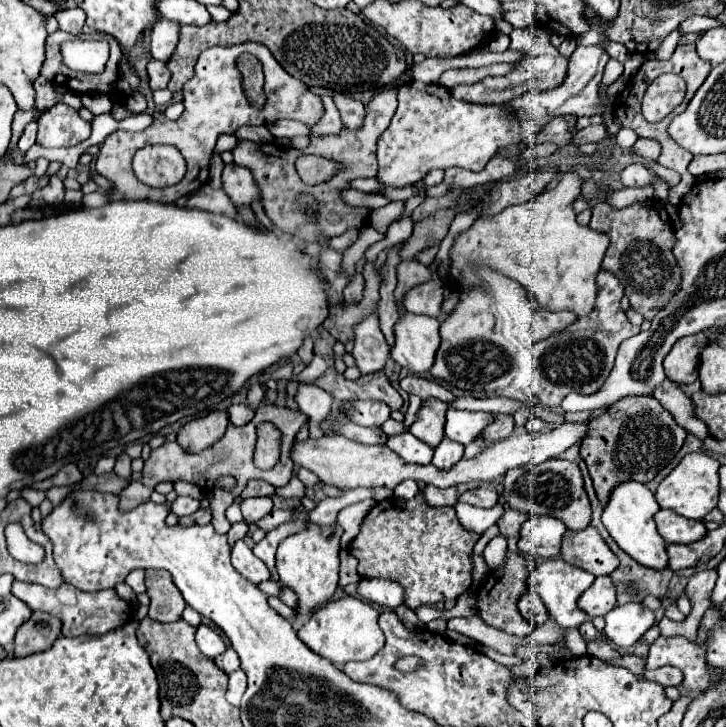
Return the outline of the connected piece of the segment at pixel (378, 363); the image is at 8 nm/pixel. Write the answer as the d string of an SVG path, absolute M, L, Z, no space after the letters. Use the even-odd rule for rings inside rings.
M377 309L355 326L355 348L353 356L361 374L383 370L389 358L389 346L381 336Z

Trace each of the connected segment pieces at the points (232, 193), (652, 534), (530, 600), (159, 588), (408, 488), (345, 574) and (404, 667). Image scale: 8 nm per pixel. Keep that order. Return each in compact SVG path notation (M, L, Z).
M225 164L223 168L223 190L231 198L235 206L251 206L255 200L261 198L257 182L253 180L253 174L249 168L237 166L237 164Z
M629 482L615 488L613 496L609 498L609 504L603 510L603 526L609 530L611 538L617 542L617 546L627 552L635 562L645 564L647 568L665 570L667 568L667 552L665 552L665 540L657 532L657 526L653 524L653 516L659 510L659 504L653 496L653 492L645 484Z
M525 592L525 594L519 598L519 612L523 614L523 618L525 618L527 622L537 624L537 626L543 624L543 622L547 622L547 618L549 618L543 600L541 600L539 596L535 596L535 594L529 594L529 592Z
M145 570L145 586L147 586L147 596L151 598L149 604L149 618L157 622L177 622L181 620L181 612L187 606L181 592L177 592L177 586L173 584L169 572L165 570Z
M403 480L401 484L397 484L397 488L395 488L395 496L397 498L405 498L405 500L411 500L415 494L419 492L419 488L417 488L417 484L413 482L413 480Z
M341 550L341 568L339 568L339 586L347 586L359 582L361 576L357 574L357 560L349 554L349 550Z
M403 656L401 660L395 662L395 668L397 668L399 672L415 672L415 670L421 668L421 662L423 662L423 660L419 660L417 656Z

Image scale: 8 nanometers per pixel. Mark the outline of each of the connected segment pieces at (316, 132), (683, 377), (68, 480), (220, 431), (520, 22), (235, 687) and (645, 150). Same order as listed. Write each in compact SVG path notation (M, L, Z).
M322 97L322 102L325 104L325 116L321 118L321 124L311 128L311 136L331 136L331 134L339 134L343 124L339 118L339 110L335 106L332 97Z
M697 332L693 336L685 336L673 344L671 352L663 360L663 368L669 380L677 384L691 384L697 380L697 366L701 350L707 346L707 334Z
M65 464L55 476L51 476L51 478L47 478L43 482L35 482L33 488L47 490L51 486L71 486L71 484L77 484L81 478L83 476L81 476L81 472L79 472L79 468L75 464Z
M209 412L205 418L197 418L183 424L183 428L177 434L177 442L187 452L201 452L203 448L213 446L225 434L227 424L227 412Z
M504 11L503 20L509 22L514 28L526 28L529 25L524 21L524 16L519 11Z
M241 668L229 674L229 690L227 690L227 700L229 700L233 706L239 706L241 696L243 696L243 692L245 692L245 686L247 686L247 678L245 678L245 672L243 672Z
M637 140L631 150L633 150L633 154L643 156L643 158L647 158L647 160L657 160L657 156L659 156L657 146L655 146L653 140Z

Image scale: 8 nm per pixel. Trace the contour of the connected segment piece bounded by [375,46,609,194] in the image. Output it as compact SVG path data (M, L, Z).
M577 46L569 58L565 80L553 90L525 92L501 106L473 104L455 100L449 88L439 84L407 82L399 88L399 108L377 144L377 182L381 194L385 188L411 186L433 168L467 168L479 172L501 150L523 144L533 144L535 136L555 116L595 116L609 108L593 108L597 90L609 54L601 46Z

